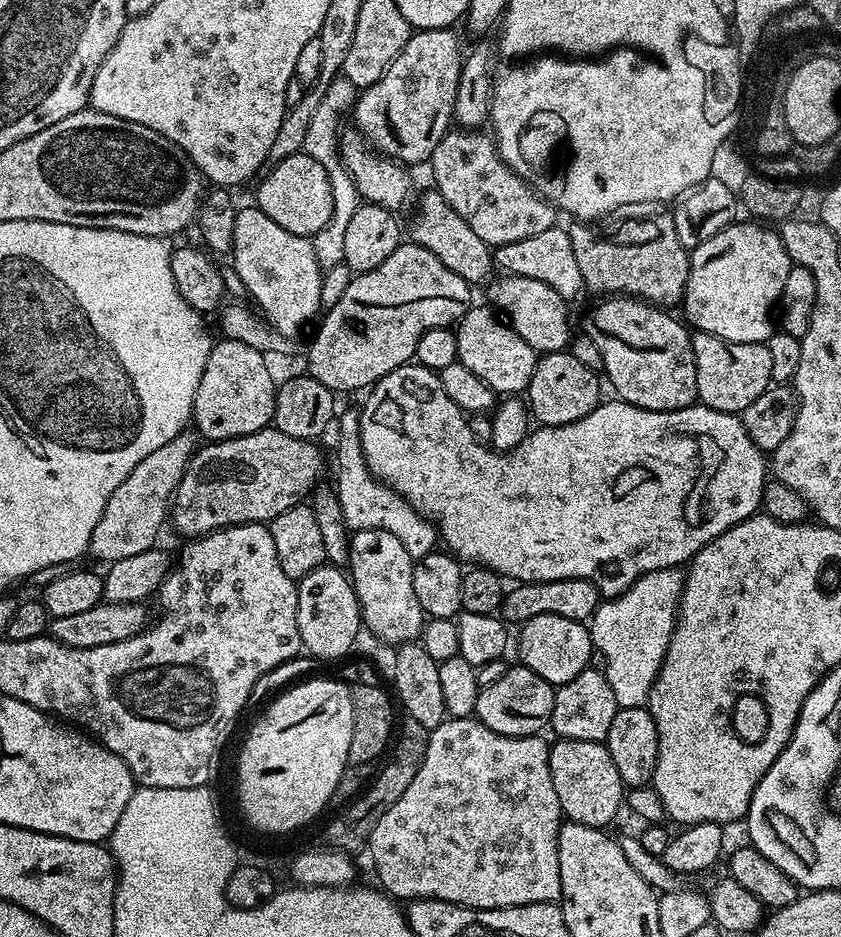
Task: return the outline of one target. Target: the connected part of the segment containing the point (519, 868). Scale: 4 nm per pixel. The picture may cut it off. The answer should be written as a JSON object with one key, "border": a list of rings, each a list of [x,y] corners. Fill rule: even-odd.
{"border":[[[444,718],[444,721],[428,734],[426,758],[422,758],[422,766],[418,774],[406,786],[406,794],[394,802],[394,806],[386,809],[376,819],[372,826],[372,833],[368,839],[367,855],[372,855],[372,864],[376,867],[376,876],[380,879],[379,887],[387,895],[400,902],[413,900],[441,900],[451,904],[460,904],[464,908],[517,908],[527,904],[550,904],[559,901],[562,882],[558,870],[558,834],[562,823],[562,813],[558,794],[554,794],[554,786],[550,782],[548,769],[548,748],[536,748],[532,756],[520,757],[516,748],[484,748],[483,727],[455,728],[453,721]]]}

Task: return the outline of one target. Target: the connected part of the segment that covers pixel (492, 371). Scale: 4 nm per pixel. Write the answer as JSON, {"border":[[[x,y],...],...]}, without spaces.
{"border":[[[473,306],[455,325],[458,338],[458,363],[466,366],[490,386],[497,394],[520,394],[525,391],[534,374],[538,353],[526,341],[518,338],[514,330],[491,307]]]}

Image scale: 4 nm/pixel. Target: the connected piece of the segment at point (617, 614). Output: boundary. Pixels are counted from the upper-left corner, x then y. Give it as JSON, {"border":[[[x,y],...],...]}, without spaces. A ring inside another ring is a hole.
{"border":[[[663,568],[645,572],[621,596],[605,599],[590,621],[593,649],[604,659],[602,671],[614,690],[621,708],[642,708],[656,681],[656,675],[670,646],[672,631],[684,589],[685,573],[680,568]]]}

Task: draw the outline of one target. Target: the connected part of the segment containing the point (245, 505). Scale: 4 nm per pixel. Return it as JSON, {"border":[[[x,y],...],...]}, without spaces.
{"border":[[[269,426],[254,434],[197,447],[172,497],[171,527],[173,524],[184,538],[195,538],[231,524],[268,524],[278,514],[305,503],[321,483],[324,456],[318,445],[290,438],[290,434]]]}

